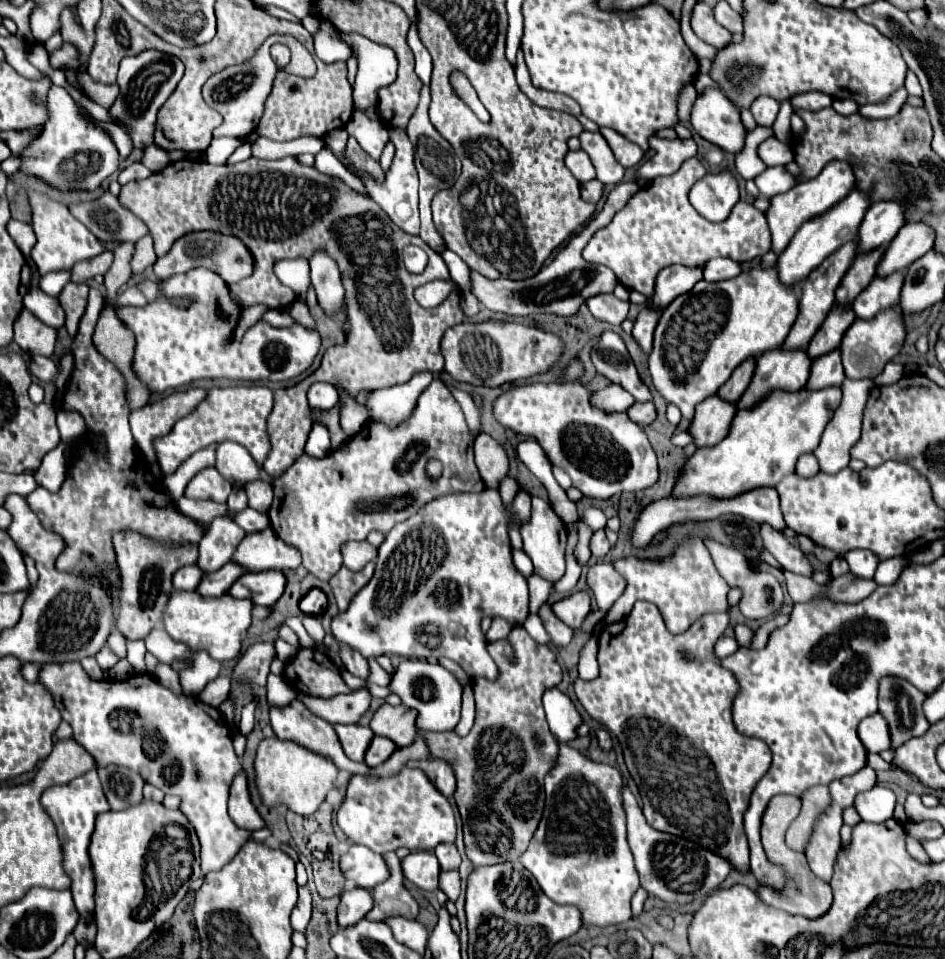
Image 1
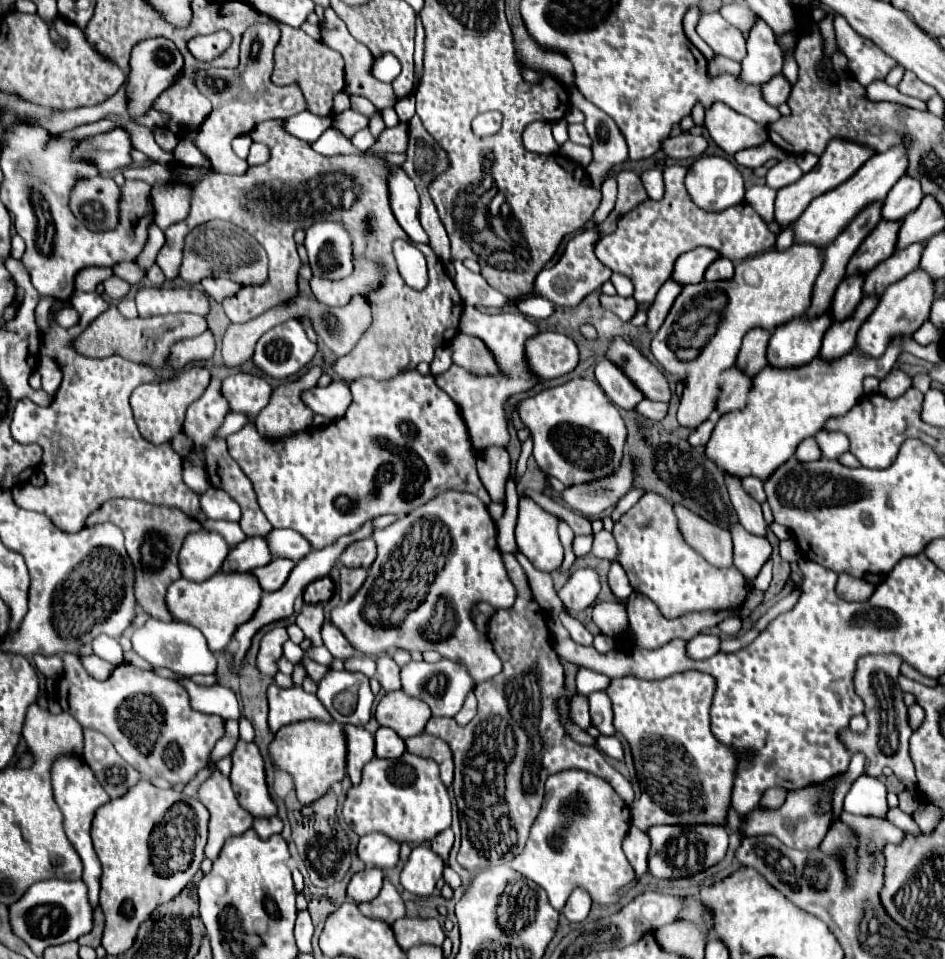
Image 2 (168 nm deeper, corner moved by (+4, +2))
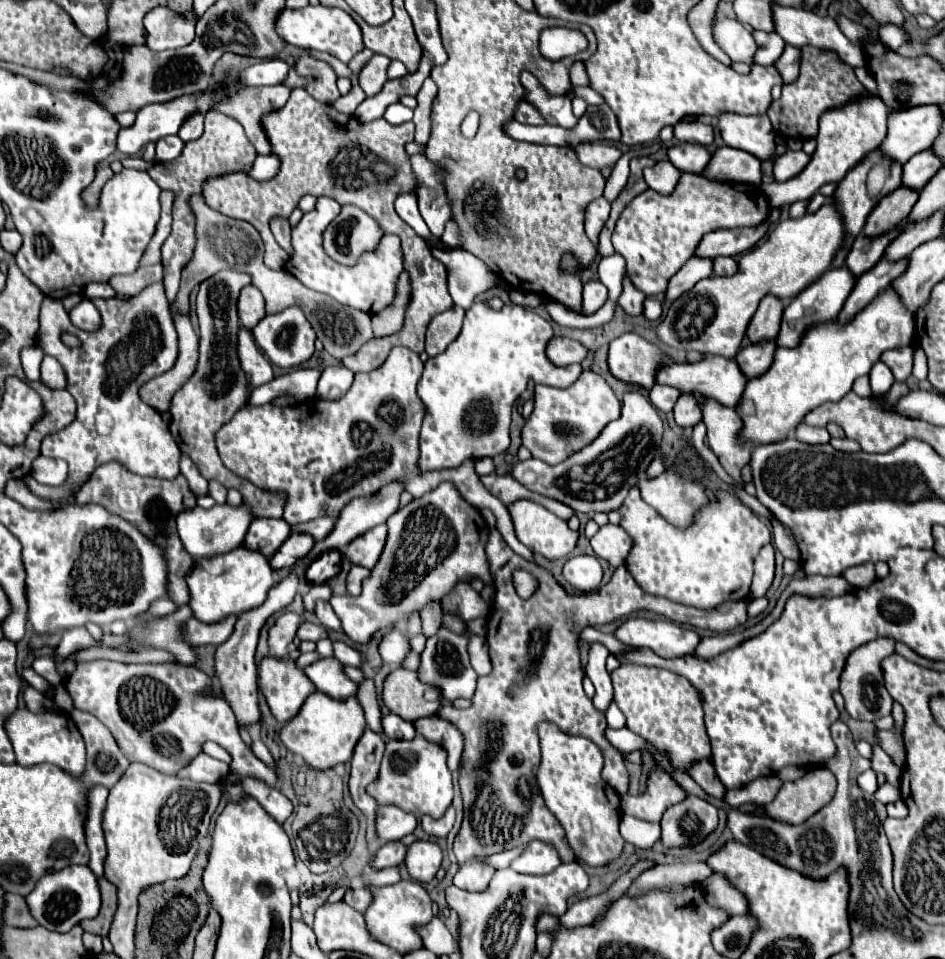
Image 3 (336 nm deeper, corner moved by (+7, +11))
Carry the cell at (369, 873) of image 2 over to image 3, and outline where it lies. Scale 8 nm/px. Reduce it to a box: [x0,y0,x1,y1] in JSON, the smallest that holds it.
[369,843,407,871]

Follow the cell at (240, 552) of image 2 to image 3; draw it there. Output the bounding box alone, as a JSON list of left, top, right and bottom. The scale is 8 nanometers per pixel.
[241,519,291,557]

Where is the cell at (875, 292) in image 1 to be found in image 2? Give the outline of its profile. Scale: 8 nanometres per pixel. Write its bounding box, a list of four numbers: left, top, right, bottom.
[864,244,924,294]

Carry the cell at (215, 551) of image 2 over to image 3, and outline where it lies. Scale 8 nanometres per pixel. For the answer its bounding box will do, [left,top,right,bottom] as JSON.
[177,505,253,561]

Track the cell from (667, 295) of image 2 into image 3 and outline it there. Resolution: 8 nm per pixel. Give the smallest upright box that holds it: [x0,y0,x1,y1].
[665,257,711,303]

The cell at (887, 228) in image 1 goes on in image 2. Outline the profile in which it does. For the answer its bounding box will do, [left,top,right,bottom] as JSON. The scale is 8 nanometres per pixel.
[882,174,922,220]

